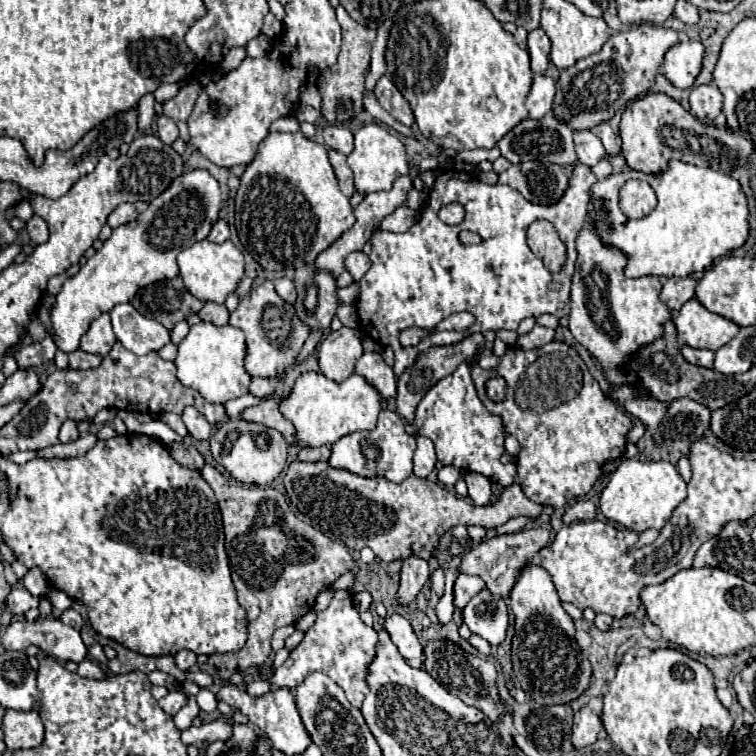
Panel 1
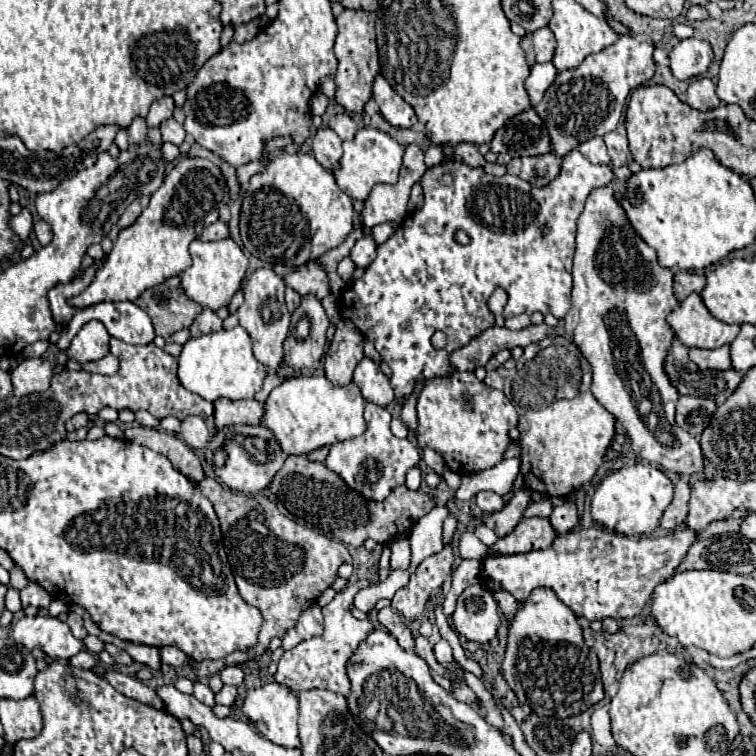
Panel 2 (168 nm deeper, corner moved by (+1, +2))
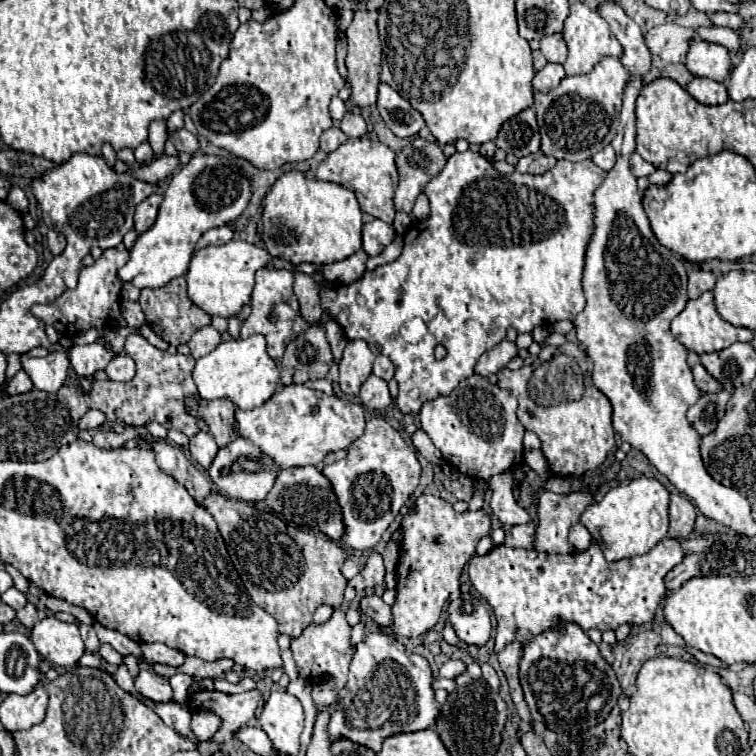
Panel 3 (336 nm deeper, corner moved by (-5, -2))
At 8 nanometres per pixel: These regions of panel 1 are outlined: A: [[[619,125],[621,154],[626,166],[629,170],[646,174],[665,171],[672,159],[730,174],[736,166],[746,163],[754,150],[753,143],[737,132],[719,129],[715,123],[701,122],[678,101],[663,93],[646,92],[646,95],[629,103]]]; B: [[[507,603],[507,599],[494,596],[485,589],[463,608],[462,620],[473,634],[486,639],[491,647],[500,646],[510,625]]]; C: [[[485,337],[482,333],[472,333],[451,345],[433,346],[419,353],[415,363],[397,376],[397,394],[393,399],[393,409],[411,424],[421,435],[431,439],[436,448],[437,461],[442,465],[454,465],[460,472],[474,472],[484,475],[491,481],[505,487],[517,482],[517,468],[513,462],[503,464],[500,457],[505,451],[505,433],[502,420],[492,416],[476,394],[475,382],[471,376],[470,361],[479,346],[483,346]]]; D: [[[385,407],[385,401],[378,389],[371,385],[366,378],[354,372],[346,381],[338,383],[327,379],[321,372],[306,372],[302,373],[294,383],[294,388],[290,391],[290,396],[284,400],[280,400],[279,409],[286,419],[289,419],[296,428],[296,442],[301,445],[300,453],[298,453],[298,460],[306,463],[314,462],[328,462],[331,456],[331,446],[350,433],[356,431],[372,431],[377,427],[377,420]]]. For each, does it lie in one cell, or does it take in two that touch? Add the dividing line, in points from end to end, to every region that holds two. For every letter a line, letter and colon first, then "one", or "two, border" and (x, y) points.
A: one
B: one
C: two, border (469, 362), (463, 360), (452, 371), (443, 376), (420, 399), (415, 407), (413, 423)
D: two, border (301, 445), (304, 443), (311, 446), (319, 444), (330, 446)

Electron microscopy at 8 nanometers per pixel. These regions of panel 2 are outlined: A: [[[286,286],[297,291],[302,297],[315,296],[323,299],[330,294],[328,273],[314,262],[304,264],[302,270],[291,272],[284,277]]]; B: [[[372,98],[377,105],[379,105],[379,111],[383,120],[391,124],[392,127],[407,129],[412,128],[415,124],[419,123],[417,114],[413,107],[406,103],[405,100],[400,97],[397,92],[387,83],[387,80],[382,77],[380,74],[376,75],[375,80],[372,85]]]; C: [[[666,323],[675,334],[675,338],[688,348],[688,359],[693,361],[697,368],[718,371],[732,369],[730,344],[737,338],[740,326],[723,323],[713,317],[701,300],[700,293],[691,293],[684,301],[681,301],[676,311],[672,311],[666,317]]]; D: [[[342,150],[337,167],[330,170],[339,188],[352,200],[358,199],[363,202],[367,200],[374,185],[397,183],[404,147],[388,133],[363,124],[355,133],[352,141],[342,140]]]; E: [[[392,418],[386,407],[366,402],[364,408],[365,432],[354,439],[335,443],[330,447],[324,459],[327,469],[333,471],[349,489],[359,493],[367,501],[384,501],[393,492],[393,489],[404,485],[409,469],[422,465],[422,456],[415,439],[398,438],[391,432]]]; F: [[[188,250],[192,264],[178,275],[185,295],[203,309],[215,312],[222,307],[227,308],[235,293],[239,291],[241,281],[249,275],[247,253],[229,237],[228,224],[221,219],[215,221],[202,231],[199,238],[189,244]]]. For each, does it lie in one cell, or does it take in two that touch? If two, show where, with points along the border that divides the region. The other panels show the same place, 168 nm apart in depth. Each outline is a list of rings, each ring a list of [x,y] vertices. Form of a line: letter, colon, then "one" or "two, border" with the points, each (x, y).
A: one
B: one
C: two, border (729, 344), (725, 343), (716, 348), (688, 348)
D: one
E: one
F: two, border (228, 237), (216, 240), (202, 240), (198, 238)

